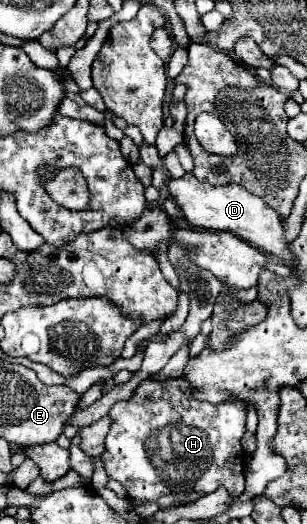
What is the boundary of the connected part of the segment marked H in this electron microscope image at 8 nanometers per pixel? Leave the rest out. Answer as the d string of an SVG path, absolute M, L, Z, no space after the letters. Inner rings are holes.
M166 379L166 381L142 381L130 395L130 399L122 399L122 401L116 401L112 405L112 409L108 411L108 417L112 419L112 427L110 427L110 433L106 437L106 451L102 455L102 461L104 461L104 467L106 467L106 473L110 479L116 479L120 481L130 499L134 501L144 501L144 499L150 499L150 501L156 501L160 507L170 507L170 505L184 505L184 503L190 503L194 501L194 493L212 493L216 491L220 485L226 487L230 491L230 495L238 497L244 493L244 449L242 449L242 435L244 435L244 425L246 425L246 405L240 401L240 399L232 399L232 401L224 401L224 403L206 403L206 401L198 401L192 397L190 393L190 387L186 385L184 379Z

